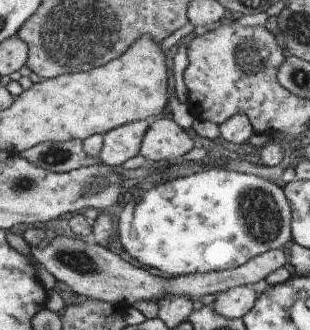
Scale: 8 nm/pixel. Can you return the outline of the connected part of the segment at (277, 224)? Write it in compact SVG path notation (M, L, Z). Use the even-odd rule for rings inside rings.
M214 168L198 171L185 177L177 177L161 182L157 186L152 186L152 188L148 188L148 190L138 196L136 202L133 201L124 204L122 211L118 214L118 219L114 227L118 242L120 242L126 254L134 258L138 264L148 266L148 268L156 268L156 270L160 270L162 274L167 274L168 277L172 277L231 269L232 267L244 264L248 259L251 259L255 255L262 254L271 248L285 248L284 243L291 238L291 232L289 230L290 219L289 206L282 191L281 184L270 182L252 174Z

